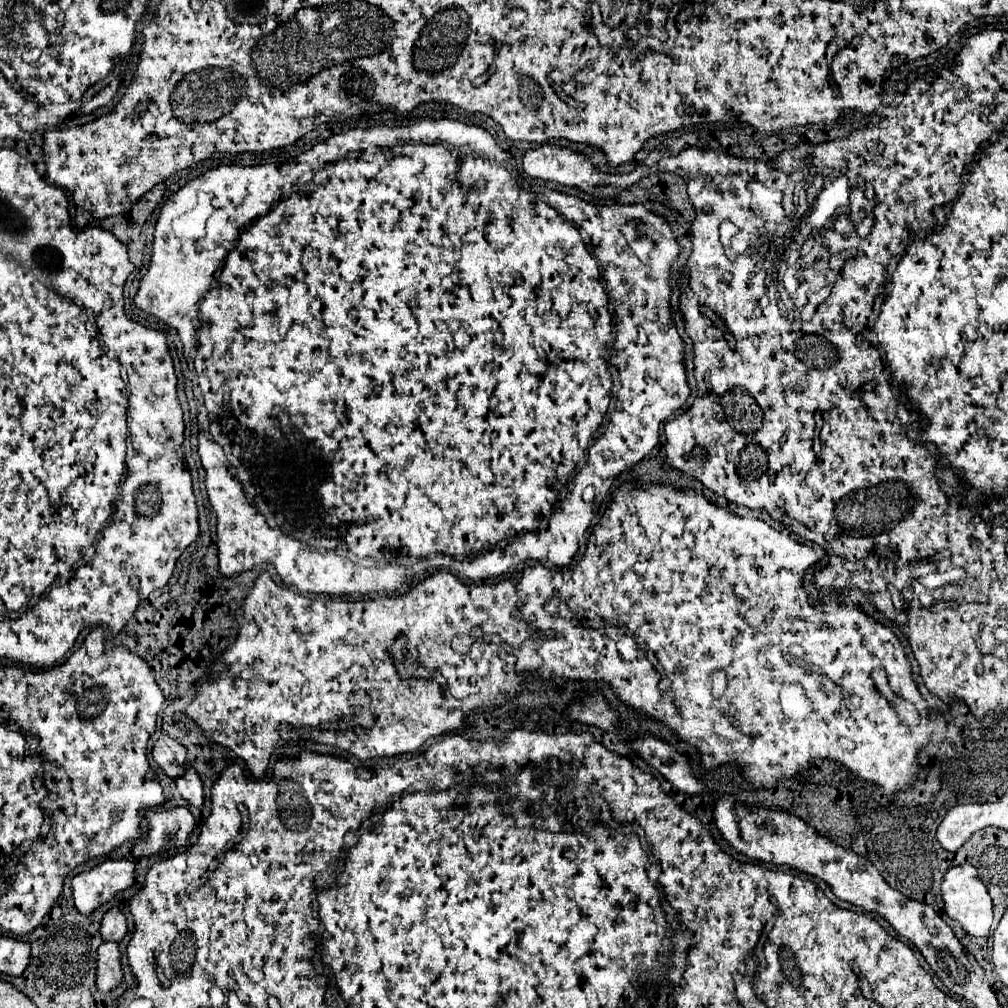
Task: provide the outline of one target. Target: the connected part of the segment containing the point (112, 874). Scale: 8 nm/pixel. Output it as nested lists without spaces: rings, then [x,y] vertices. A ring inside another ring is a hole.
[[[106,860],[88,872],[72,878],[74,904],[80,914],[90,914],[120,890],[134,884],[134,864],[130,860]]]

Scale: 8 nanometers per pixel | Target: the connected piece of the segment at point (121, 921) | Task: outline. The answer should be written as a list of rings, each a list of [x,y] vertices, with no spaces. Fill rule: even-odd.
[[[110,908],[100,924],[100,934],[104,940],[120,942],[126,934],[126,916],[120,912],[120,908]]]

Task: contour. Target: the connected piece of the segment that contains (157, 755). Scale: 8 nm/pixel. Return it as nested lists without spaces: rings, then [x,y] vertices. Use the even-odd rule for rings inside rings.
[[[160,734],[152,748],[152,758],[170,778],[178,778],[186,762],[186,748],[168,734]]]

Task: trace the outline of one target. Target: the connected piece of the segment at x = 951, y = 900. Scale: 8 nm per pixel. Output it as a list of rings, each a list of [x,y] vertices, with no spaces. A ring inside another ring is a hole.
[[[968,866],[950,868],[942,880],[942,898],[944,898],[948,916],[956,920],[966,934],[988,936],[990,926],[992,926],[992,900],[988,896],[986,886],[980,882],[976,868],[968,868]]]

